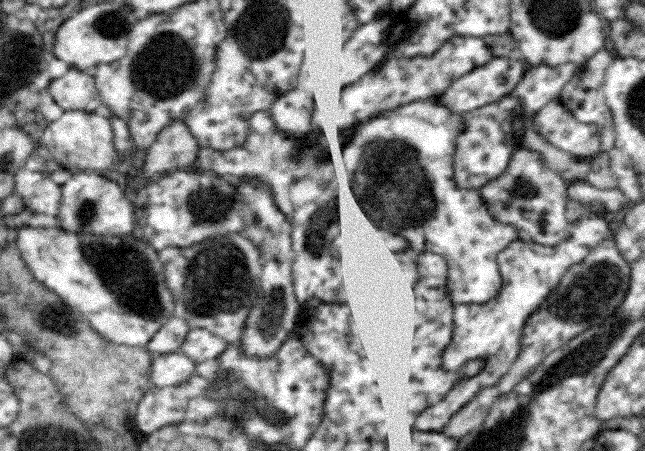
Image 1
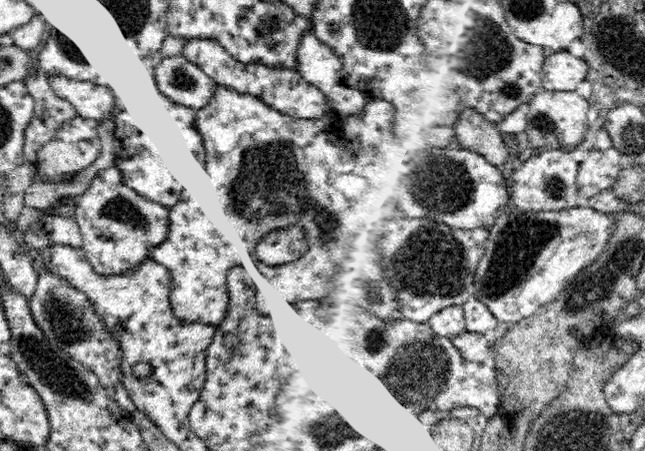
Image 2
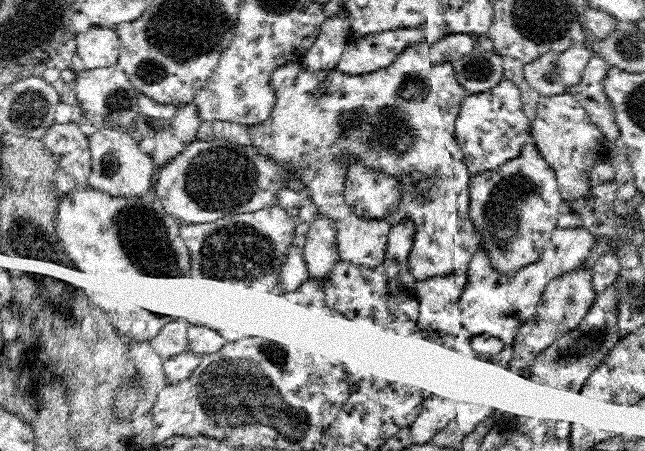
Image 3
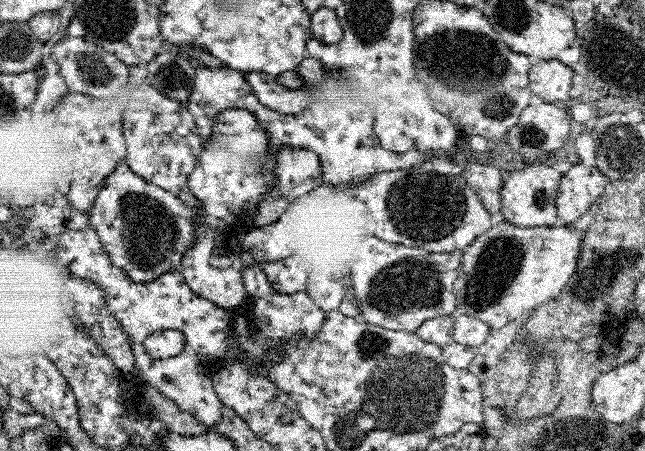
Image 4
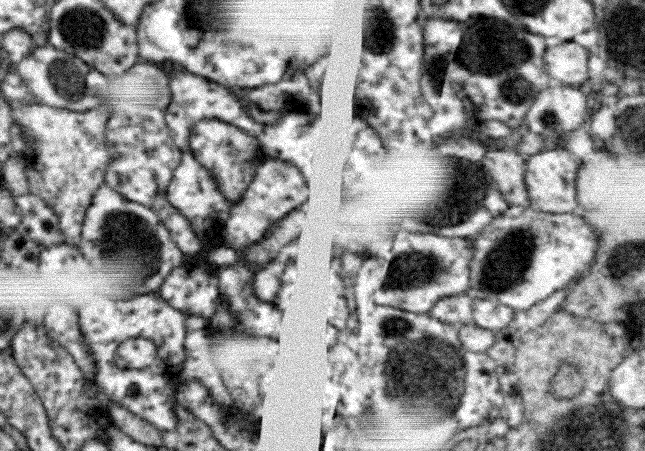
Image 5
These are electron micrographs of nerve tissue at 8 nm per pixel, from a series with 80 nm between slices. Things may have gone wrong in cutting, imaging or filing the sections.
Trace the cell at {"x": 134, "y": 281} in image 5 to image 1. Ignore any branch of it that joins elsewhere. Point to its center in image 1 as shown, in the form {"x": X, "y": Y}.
{"x": 528, "y": 203}

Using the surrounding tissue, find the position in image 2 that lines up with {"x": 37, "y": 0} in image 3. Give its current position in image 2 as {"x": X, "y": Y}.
{"x": 622, "y": 24}

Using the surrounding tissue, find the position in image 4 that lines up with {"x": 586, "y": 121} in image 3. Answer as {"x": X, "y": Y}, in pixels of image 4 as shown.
{"x": 63, "y": 125}

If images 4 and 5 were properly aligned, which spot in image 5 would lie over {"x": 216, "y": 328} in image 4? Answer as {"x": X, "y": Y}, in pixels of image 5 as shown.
{"x": 183, "y": 341}

